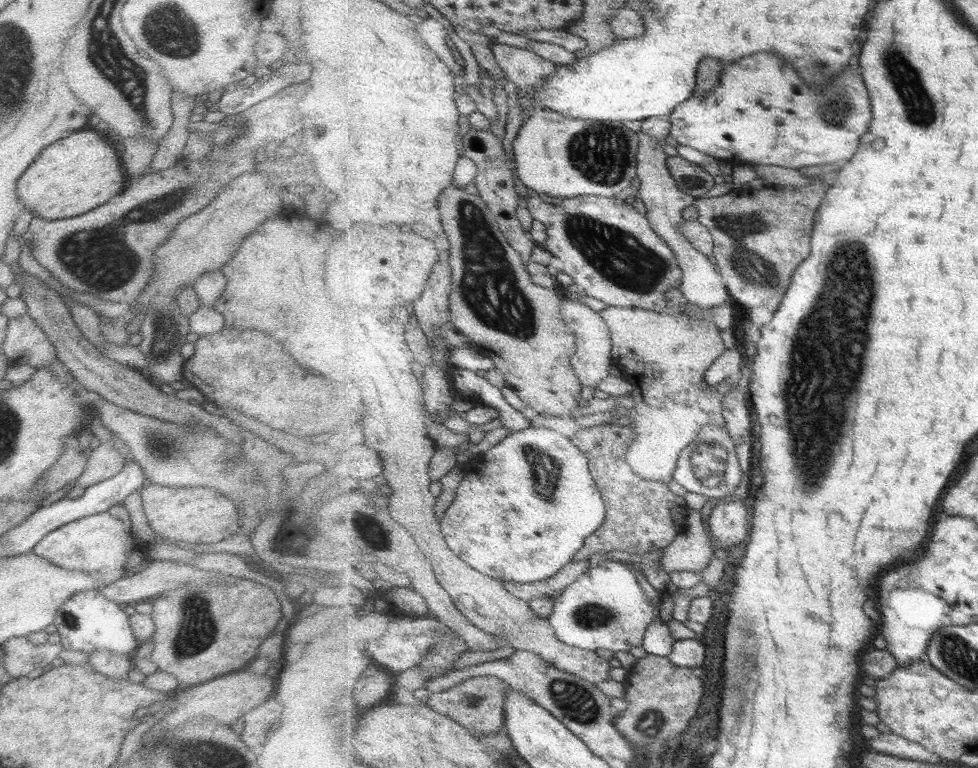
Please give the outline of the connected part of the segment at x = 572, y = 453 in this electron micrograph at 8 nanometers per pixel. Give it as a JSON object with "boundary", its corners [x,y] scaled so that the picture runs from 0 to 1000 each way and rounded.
{"boundary":[[[544,556],[540,560],[525,563],[517,569],[511,578],[507,579],[495,590],[493,607],[487,609],[487,615],[479,617],[472,628],[471,635],[467,641],[467,647],[463,656],[453,672],[451,682],[457,699],[458,708],[462,716],[479,732],[486,742],[497,747],[497,750],[507,751],[511,755],[524,757],[532,760],[544,760],[547,758],[557,757],[569,750],[573,742],[577,742],[581,733],[586,732],[589,721],[599,711],[599,703],[605,701],[612,691],[617,682],[621,680],[621,654],[618,650],[617,638],[612,635],[612,628],[605,617],[604,600],[600,591],[588,578],[588,574],[575,568],[569,560],[562,557]]]}

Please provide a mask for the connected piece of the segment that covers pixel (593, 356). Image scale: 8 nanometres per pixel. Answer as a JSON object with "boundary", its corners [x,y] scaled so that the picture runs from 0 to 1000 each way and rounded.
{"boundary":[[[578,385],[576,410],[583,427],[586,427],[590,435],[591,454],[586,469],[588,484],[591,486],[596,503],[605,503],[610,507],[625,488],[624,480],[629,471],[625,427],[611,405],[607,405],[601,397],[590,391],[589,387]]]}

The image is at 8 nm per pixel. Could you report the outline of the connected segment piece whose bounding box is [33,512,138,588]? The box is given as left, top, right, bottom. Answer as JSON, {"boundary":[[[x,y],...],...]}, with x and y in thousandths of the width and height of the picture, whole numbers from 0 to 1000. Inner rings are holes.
{"boundary":[[[106,667],[88,672],[84,677],[66,682],[63,688],[46,695],[46,699],[35,710],[34,719],[61,740],[80,742],[96,750],[105,766],[124,753],[124,745],[129,741],[131,724],[139,711],[141,703],[135,698],[135,693],[129,693],[129,685],[121,674]]]}

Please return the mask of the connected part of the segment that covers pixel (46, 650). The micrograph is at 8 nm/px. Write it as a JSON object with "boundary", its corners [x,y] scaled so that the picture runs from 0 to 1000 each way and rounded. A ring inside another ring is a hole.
{"boundary":[[[14,829],[2,840],[6,842],[3,868],[6,871],[7,883],[28,880],[33,872],[45,871],[55,862],[64,841],[59,839],[38,840],[31,836],[28,829]]]}

